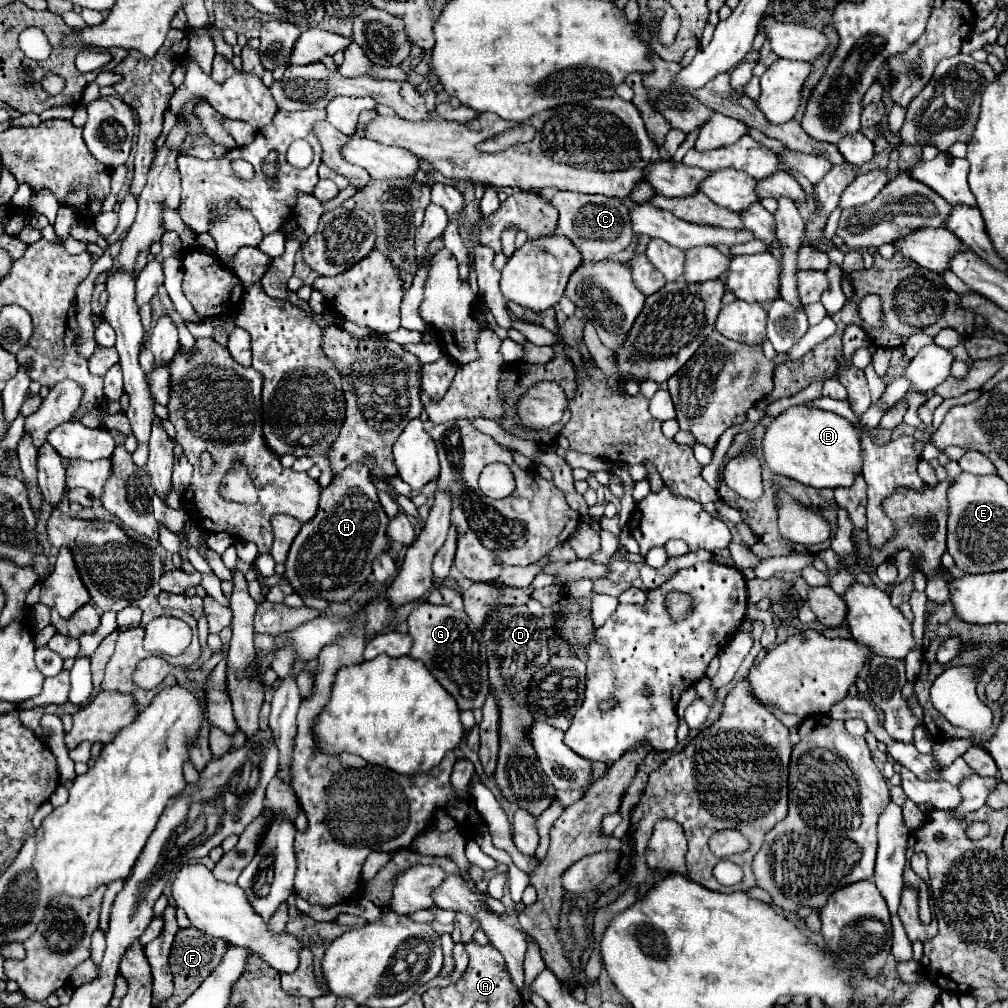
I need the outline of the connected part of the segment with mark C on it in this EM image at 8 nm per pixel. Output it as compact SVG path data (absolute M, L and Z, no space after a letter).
M557 192L551 204L555 204L555 208L559 210L557 232L567 236L579 248L583 260L603 260L613 254L619 254L635 238L635 232L631 228L629 206L623 204L619 198L611 198L603 194Z

